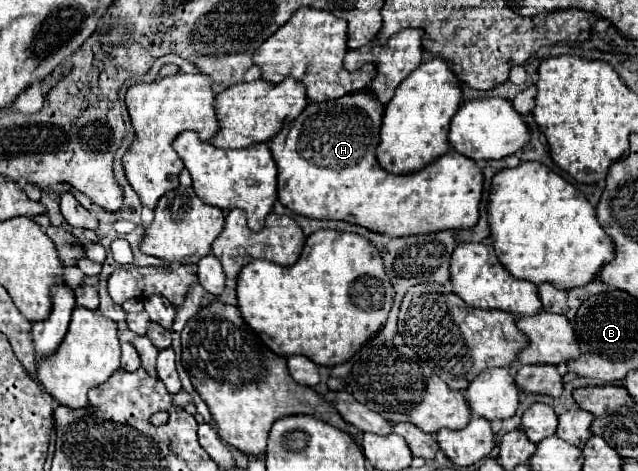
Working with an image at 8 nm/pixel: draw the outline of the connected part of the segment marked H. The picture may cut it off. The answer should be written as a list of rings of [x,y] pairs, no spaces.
[[[352,92],[346,94],[344,98],[336,98],[336,100],[326,100],[322,104],[308,104],[304,108],[304,112],[292,122],[284,124],[282,130],[268,142],[270,152],[274,156],[274,162],[278,166],[278,200],[282,202],[282,206],[286,206],[288,210],[292,210],[294,214],[306,216],[306,218],[318,218],[318,220],[344,220],[344,222],[352,222],[358,224],[362,228],[374,230],[378,234],[388,234],[388,236],[414,236],[414,234],[430,234],[430,232],[440,232],[440,230],[458,230],[458,228],[472,228],[478,222],[478,206],[480,206],[480,198],[482,198],[482,172],[476,166],[474,160],[464,158],[462,154],[456,154],[456,150],[446,152],[444,156],[440,156],[438,160],[434,160],[432,164],[428,164],[426,168],[422,168],[420,172],[414,174],[406,174],[406,176],[394,176],[388,174],[386,170],[380,168],[376,156],[374,156],[374,148],[378,146],[378,132],[380,132],[380,122],[382,122],[382,114],[384,114],[384,106],[370,94],[370,92]]]

